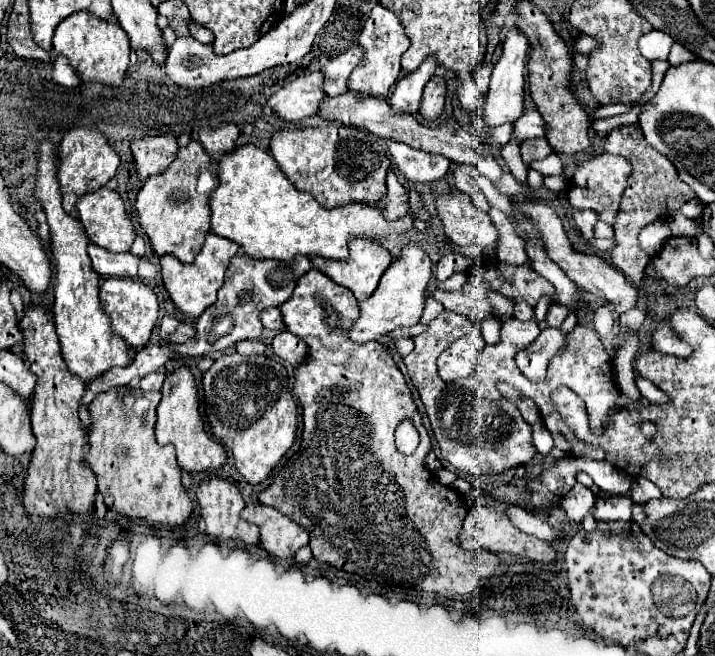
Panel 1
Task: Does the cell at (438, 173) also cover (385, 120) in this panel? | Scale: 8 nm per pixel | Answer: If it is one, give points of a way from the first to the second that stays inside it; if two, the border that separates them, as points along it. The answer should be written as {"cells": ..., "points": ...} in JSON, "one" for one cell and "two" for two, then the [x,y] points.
{"cells":"two","points":[[385,140],[399,141],[426,153],[443,155],[446,159],[449,159],[450,163]]}

